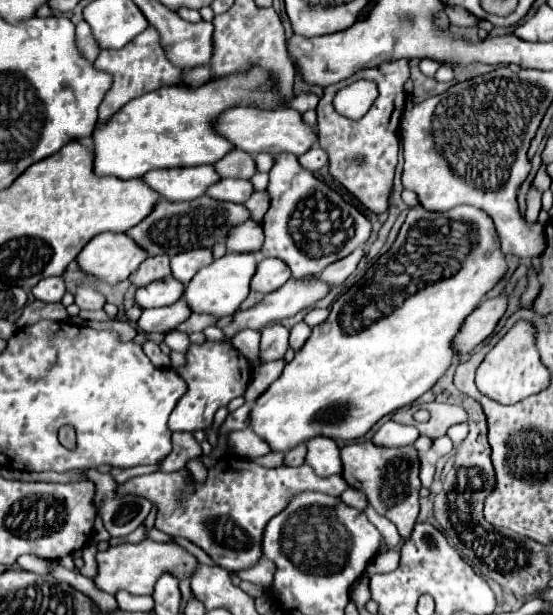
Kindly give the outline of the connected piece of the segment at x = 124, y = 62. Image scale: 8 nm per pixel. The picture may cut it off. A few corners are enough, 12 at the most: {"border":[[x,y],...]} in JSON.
{"border":[[148,27],[122,49],[102,51],[94,65],[114,85],[98,125],[134,97],[178,83],[184,69],[166,59]]}

